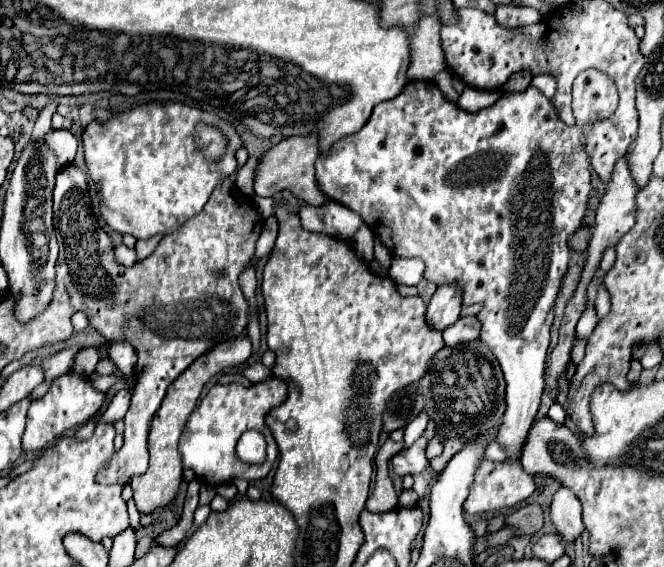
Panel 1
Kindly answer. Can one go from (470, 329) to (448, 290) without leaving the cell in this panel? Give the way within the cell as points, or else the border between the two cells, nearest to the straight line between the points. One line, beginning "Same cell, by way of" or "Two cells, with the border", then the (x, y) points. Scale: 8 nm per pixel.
Two cells, with the border (442, 331), (448, 328), (448, 326), (452, 326), (452, 324), (455, 324), (461, 317)

